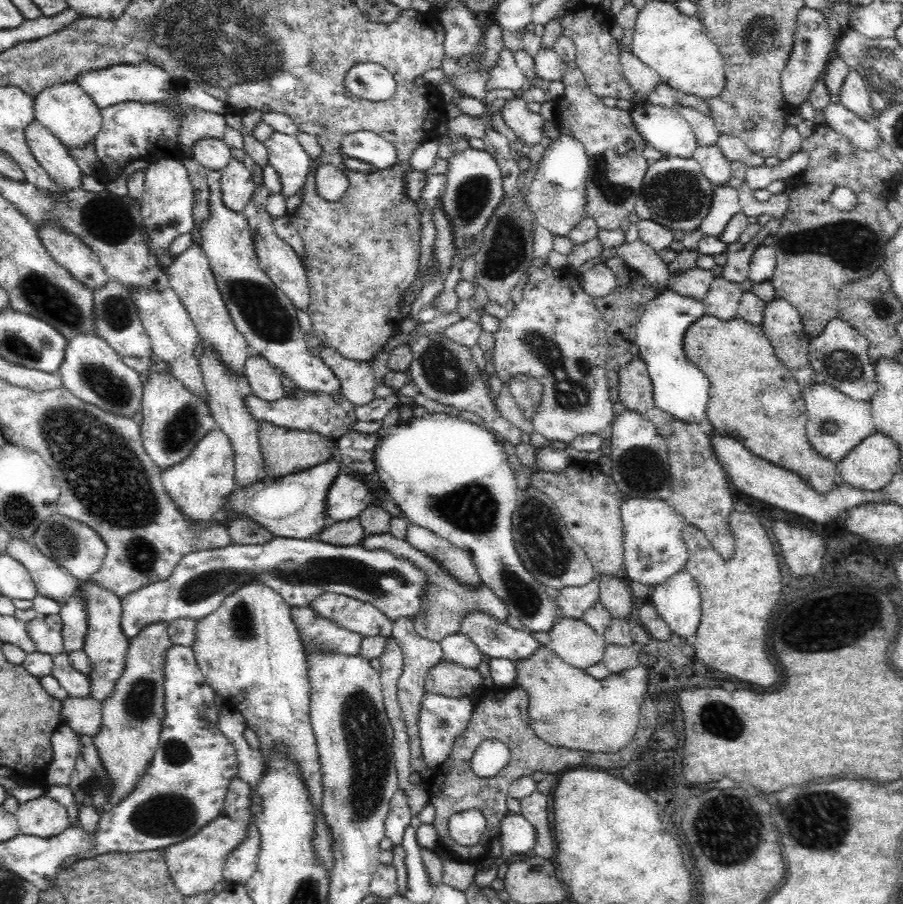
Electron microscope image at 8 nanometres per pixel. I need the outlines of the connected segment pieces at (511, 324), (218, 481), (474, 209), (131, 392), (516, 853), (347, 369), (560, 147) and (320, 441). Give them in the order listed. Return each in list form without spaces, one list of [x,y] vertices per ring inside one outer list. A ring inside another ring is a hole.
[[[533,258],[524,273],[523,302],[514,305],[514,310],[501,319],[500,331],[494,335],[496,348],[493,362],[500,380],[506,382],[514,374],[530,374],[539,380],[544,388],[543,396],[531,423],[533,430],[542,434],[548,442],[560,440],[571,444],[577,436],[605,431],[614,418],[605,371],[609,341],[607,325],[596,308],[596,300],[578,286],[575,275],[568,268],[554,268]]]
[[[216,426],[197,441],[192,452],[181,462],[163,471],[164,488],[172,502],[183,511],[186,518],[206,524],[208,520],[217,518],[224,498],[235,488],[236,462],[232,443],[224,431]]]
[[[469,148],[448,159],[447,182],[441,193],[441,204],[451,219],[456,248],[462,248],[464,240],[482,231],[494,211],[504,200],[502,175],[496,159],[487,151]]]
[[[77,335],[67,342],[68,348],[64,362],[60,364],[58,374],[63,386],[80,401],[104,410],[107,414],[132,419],[134,415],[142,415],[144,410],[143,383],[141,375],[123,362],[101,337]]]
[[[506,812],[504,816],[498,834],[503,848],[501,857],[506,861],[530,855],[536,841],[534,827],[523,818],[522,814]]]
[[[328,347],[322,349],[320,357],[340,381],[342,395],[352,404],[358,407],[374,399],[377,384],[374,382],[371,363],[347,360]]]
[[[566,134],[553,140],[539,160],[528,192],[527,202],[533,220],[554,236],[568,237],[570,231],[586,214],[587,172],[588,155],[584,145]]]
[[[259,421],[259,445],[268,478],[279,478],[295,474],[309,467],[328,462],[330,458],[338,457],[339,450],[336,440],[323,434],[292,430],[282,426],[274,426],[271,422]]]

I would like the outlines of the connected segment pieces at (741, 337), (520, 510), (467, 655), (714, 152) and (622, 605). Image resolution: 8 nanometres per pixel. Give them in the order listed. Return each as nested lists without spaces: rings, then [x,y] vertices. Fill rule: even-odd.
[[[705,314],[686,331],[683,348],[688,361],[700,368],[700,371],[708,377],[710,396],[707,416],[719,434],[739,439],[752,454],[798,475],[820,495],[830,492],[837,486],[840,481],[836,463],[814,450],[808,440],[803,386],[779,362],[768,336],[760,325],[754,325],[743,318],[723,321],[716,316]]]
[[[519,489],[517,507],[513,514],[513,537],[521,561],[532,576],[544,586],[557,590],[586,586],[597,574],[587,554],[568,534],[565,520],[554,502],[538,489]]]
[[[462,633],[446,636],[439,642],[439,645],[446,659],[462,664],[466,668],[478,668],[484,660],[480,649]]]
[[[718,145],[698,146],[692,157],[701,166],[702,174],[709,180],[713,188],[725,186],[732,176],[731,162],[724,156]]]
[[[599,574],[598,590],[599,600],[613,618],[626,618],[635,613],[632,608],[634,596],[629,589],[628,580],[623,574]]]

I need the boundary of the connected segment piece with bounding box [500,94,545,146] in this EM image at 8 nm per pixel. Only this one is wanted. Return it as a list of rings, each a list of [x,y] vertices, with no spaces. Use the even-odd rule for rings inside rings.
[[[517,94],[507,100],[500,109],[504,123],[528,146],[540,143],[543,138],[544,118],[528,109],[522,96]]]

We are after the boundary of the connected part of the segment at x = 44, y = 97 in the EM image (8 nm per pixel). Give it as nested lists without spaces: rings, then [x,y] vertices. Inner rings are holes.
[[[71,82],[49,86],[35,96],[35,120],[68,150],[81,149],[88,143],[94,143],[103,123],[101,109],[78,84]]]

